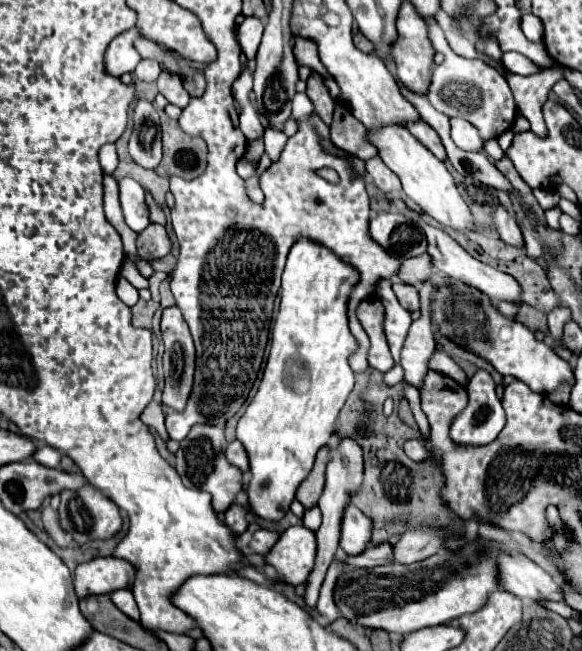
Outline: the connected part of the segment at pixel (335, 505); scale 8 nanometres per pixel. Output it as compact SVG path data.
M342 439L338 445L332 445L332 461L326 467L326 487L324 493L318 501L318 507L322 511L322 525L318 529L318 555L316 555L316 563L314 569L310 571L308 579L306 579L306 593L304 593L304 603L308 609L316 607L318 601L318 591L322 587L322 581L326 577L326 571L332 563L332 559L338 553L338 517L342 517L342 505L350 503L350 493L354 493L354 489L358 489L358 485L362 485L362 469L364 469L364 459L362 459L362 449L358 445L358 441L354 439Z

